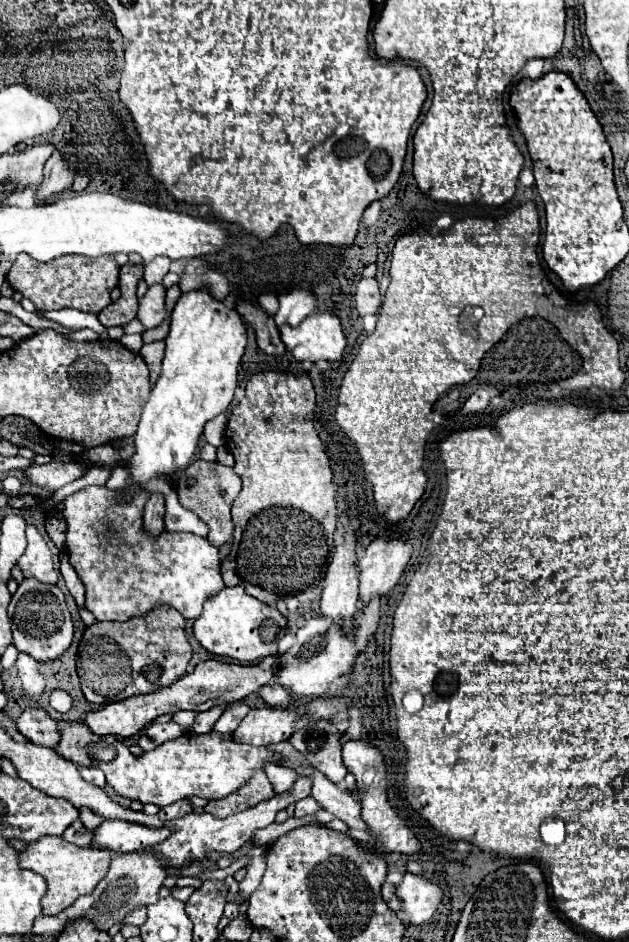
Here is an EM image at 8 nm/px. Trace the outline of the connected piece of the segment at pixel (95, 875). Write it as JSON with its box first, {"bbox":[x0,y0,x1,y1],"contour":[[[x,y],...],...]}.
{"bbox":[18,836,110,916],"contour":[[[42,836],[30,842],[26,850],[20,852],[18,866],[24,870],[32,870],[46,880],[48,890],[42,898],[42,914],[56,916],[58,912],[70,908],[78,896],[90,894],[96,888],[98,880],[106,876],[106,868],[110,866],[110,852],[98,848],[78,848],[58,836]]]}

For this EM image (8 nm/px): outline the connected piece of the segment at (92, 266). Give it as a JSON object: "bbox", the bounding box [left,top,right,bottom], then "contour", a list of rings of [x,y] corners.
{"bbox":[8,254,120,314],"contour":[[[22,254],[8,272],[8,282],[14,290],[22,292],[24,298],[30,298],[38,310],[76,308],[98,314],[112,302],[110,292],[118,286],[118,270],[120,266],[116,264],[114,256],[60,256],[58,260],[38,262],[28,254]]]}

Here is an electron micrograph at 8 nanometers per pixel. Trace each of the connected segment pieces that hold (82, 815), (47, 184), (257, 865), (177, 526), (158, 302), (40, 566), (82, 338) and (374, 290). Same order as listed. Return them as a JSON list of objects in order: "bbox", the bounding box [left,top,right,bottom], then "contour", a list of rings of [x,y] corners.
[{"bbox":[79,808,104,830],"contour":[[[80,808],[79,818],[84,822],[84,826],[88,830],[96,830],[104,822],[104,818],[102,816],[96,816],[90,808]]]},{"bbox":[38,152,76,200],"contour":[[[54,152],[46,162],[44,182],[42,182],[42,188],[38,190],[38,198],[46,200],[50,196],[60,194],[68,186],[72,186],[74,174],[76,174],[76,168],[66,160],[66,156],[62,152]]]},{"bbox":[240,844,267,900],"contour":[[[256,844],[252,845],[252,848],[248,854],[248,864],[246,864],[246,878],[240,882],[240,896],[246,900],[254,890],[256,886],[260,884],[262,876],[266,868],[266,851],[267,848]]]},{"bbox":[164,490,208,538],"contour":[[[168,490],[164,492],[164,498],[166,498],[166,516],[164,516],[164,524],[170,532],[180,532],[180,530],[188,530],[188,532],[194,532],[202,538],[208,536],[208,530],[206,526],[186,508],[182,508],[182,504],[178,502],[178,496],[174,490]]]},{"bbox":[138,284,166,328],"contour":[[[164,284],[150,286],[148,292],[146,292],[146,296],[140,300],[138,320],[146,328],[156,328],[156,326],[160,326],[164,322],[164,318],[166,318],[164,300],[166,300],[166,288],[164,288]]]},{"bbox":[18,526,58,584],"contour":[[[34,526],[26,528],[26,538],[28,538],[28,548],[18,560],[18,566],[22,568],[24,576],[32,576],[48,584],[54,584],[58,580],[58,572],[54,570],[52,554],[46,540],[40,536],[40,532]]]},{"bbox":[66,330,100,342],"contour":[[[74,330],[70,334],[66,334],[66,338],[70,340],[78,340],[78,342],[94,342],[94,340],[100,340],[100,336],[94,332],[94,330]]]},{"bbox":[356,278,382,316],"contour":[[[362,278],[356,288],[356,308],[360,316],[376,314],[380,304],[382,304],[382,296],[376,278]]]}]

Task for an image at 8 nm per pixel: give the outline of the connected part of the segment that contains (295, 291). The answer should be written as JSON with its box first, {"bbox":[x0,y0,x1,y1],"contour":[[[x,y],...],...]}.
{"bbox":[274,288,316,324],"contour":[[[292,288],[280,294],[280,310],[274,316],[276,324],[300,324],[308,314],[316,310],[316,294],[304,288]]]}

